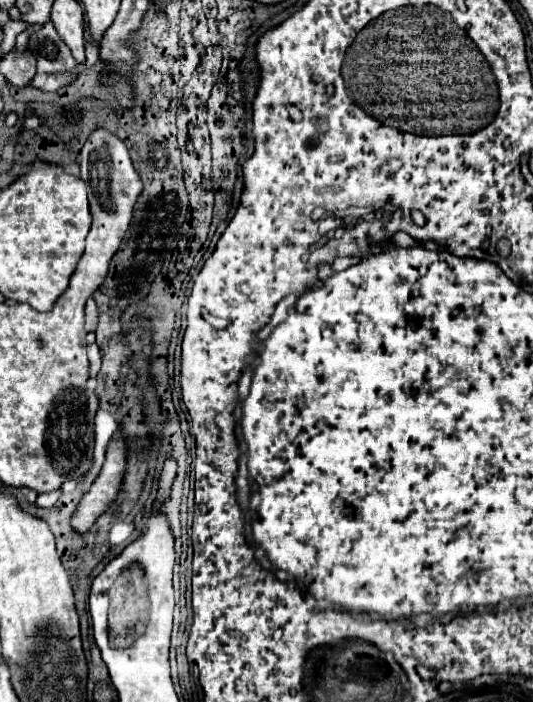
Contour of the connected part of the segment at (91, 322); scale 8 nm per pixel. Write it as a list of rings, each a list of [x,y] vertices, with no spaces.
[[[87,299],[85,303],[85,331],[95,331],[97,327],[97,305],[93,299]]]

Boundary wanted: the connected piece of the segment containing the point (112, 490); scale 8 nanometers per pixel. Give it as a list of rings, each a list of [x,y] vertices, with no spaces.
[[[117,431],[111,437],[109,449],[107,449],[107,459],[105,465],[99,473],[99,477],[93,481],[89,493],[81,499],[77,513],[71,521],[71,525],[75,527],[75,531],[83,533],[89,531],[89,527],[95,523],[95,519],[105,511],[107,503],[111,503],[119,489],[121,489],[121,477],[125,471],[125,445],[123,445],[123,437]]]

